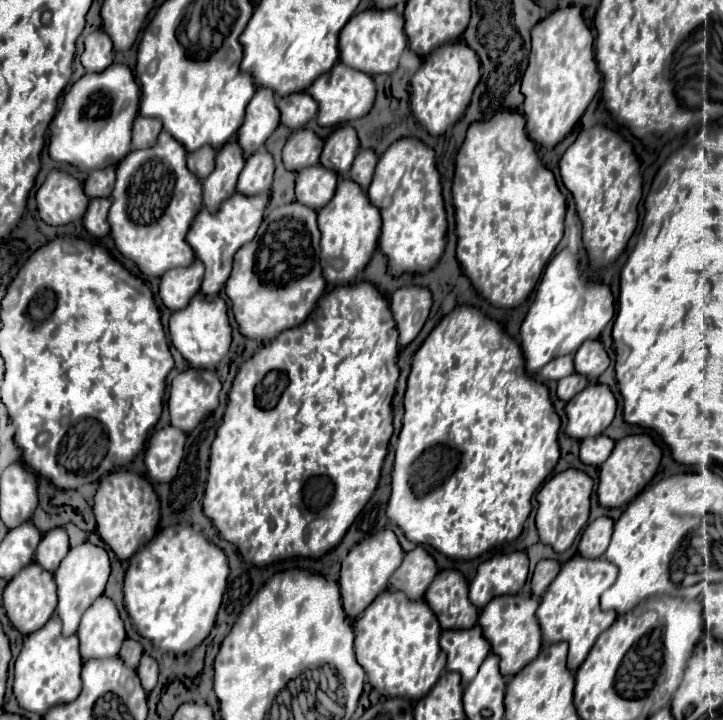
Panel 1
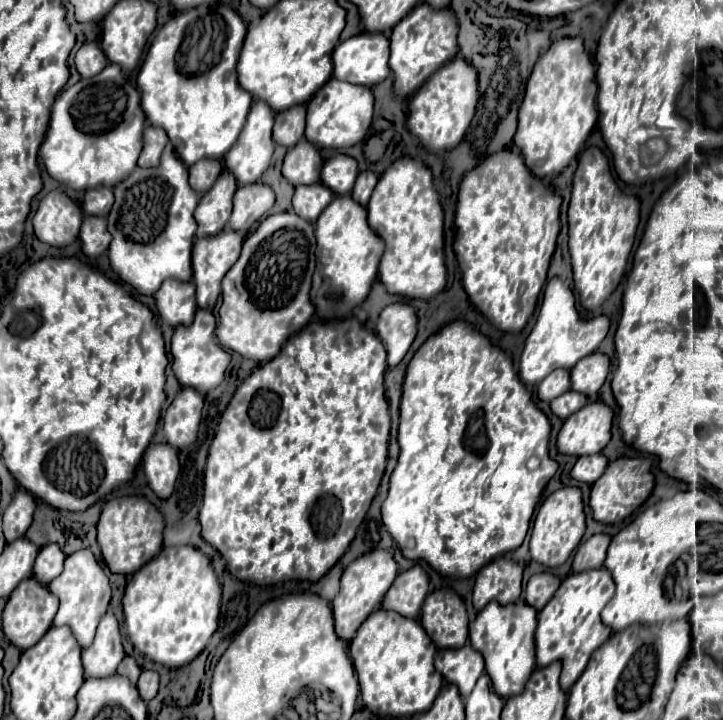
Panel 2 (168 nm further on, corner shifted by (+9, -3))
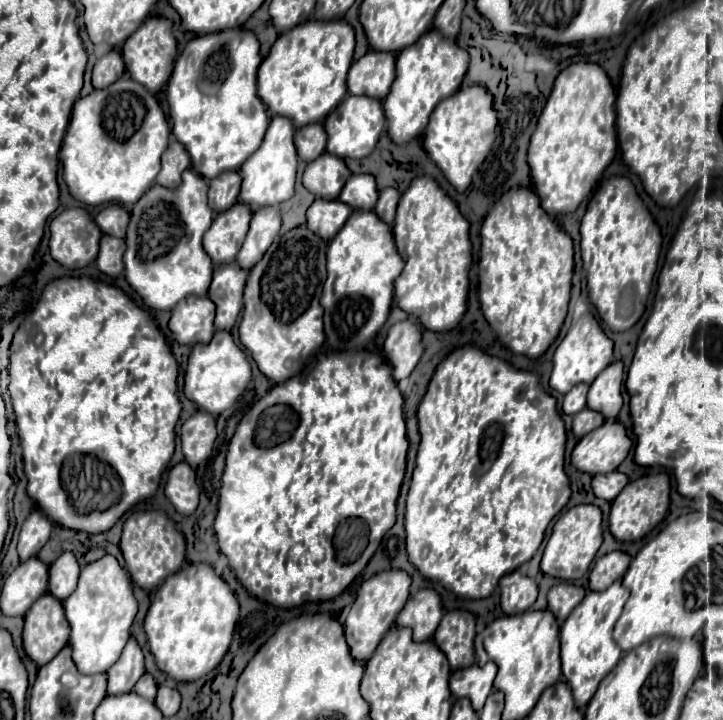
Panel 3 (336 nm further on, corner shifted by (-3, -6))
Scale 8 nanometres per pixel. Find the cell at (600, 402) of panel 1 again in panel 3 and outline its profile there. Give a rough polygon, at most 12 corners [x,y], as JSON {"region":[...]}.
{"region":[[604,422],[572,452],[580,472],[608,474],[630,452],[620,422]]}

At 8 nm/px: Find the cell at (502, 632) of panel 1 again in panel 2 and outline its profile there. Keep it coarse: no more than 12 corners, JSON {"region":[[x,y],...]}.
{"region":[[488,603],[470,623],[500,697],[536,667],[536,609]]}

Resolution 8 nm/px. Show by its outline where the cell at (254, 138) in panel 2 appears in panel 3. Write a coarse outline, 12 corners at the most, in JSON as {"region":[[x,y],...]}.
{"region":[[274,116],[244,162],[240,200],[280,206],[294,196],[294,124]]}

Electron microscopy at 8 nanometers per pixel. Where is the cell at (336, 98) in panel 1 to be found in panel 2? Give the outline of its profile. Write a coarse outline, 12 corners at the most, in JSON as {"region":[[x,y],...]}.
{"region":[[330,77],[306,103],[306,139],[350,147],[372,121],[372,91]]}

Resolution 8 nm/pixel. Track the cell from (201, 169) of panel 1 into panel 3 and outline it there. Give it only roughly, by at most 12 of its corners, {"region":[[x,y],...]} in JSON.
{"region":[[224,172],[210,180],[210,208],[216,214],[238,202],[242,176]]}

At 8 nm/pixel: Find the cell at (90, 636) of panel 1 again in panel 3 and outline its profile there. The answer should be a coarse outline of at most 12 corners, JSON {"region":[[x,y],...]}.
{"region":[[134,638],[108,670],[108,694],[128,694],[144,674]]}

